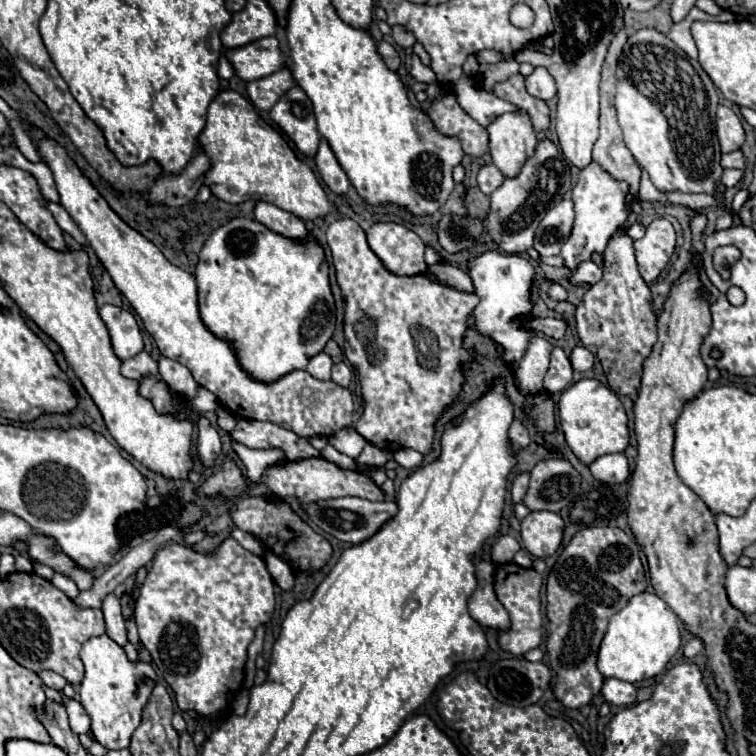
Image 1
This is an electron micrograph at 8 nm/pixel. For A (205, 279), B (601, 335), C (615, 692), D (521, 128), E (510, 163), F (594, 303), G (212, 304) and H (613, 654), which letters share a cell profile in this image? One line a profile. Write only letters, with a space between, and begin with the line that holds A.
A G
B F
C
D E
H

